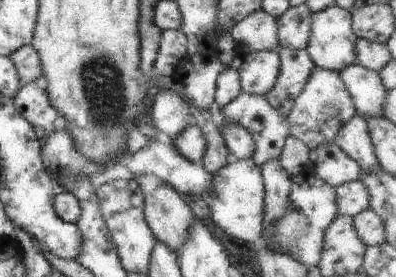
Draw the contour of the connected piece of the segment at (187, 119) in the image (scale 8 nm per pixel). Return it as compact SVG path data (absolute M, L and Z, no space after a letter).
M160 88L155 94L150 115L160 136L167 141L172 141L186 126L194 125L188 103L168 88Z

